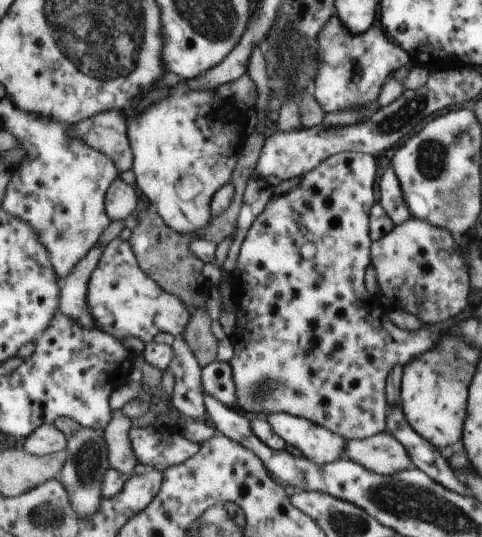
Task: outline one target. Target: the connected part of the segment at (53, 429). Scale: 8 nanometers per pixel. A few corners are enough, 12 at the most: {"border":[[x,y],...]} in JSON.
{"border":[[56,423],[24,441],[36,455],[67,451],[70,439]]}

